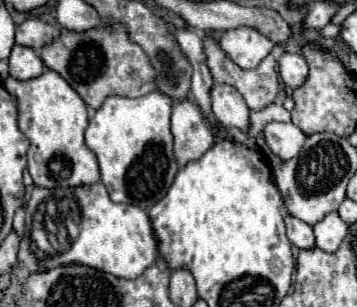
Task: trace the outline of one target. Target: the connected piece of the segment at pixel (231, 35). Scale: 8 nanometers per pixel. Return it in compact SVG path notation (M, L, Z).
M254 28L226 30L218 44L224 54L242 70L254 70L274 46L266 36L262 36Z

